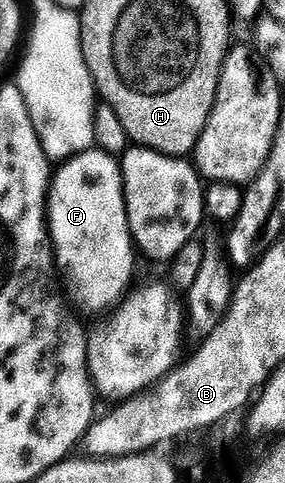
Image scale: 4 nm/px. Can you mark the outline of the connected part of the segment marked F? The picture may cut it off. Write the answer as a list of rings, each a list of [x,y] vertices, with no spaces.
[[[98,147],[87,149],[76,157],[68,157],[54,170],[48,216],[49,232],[65,282],[66,296],[84,314],[101,313],[118,306],[132,286],[131,276],[135,273],[137,258],[127,222],[120,162]]]

